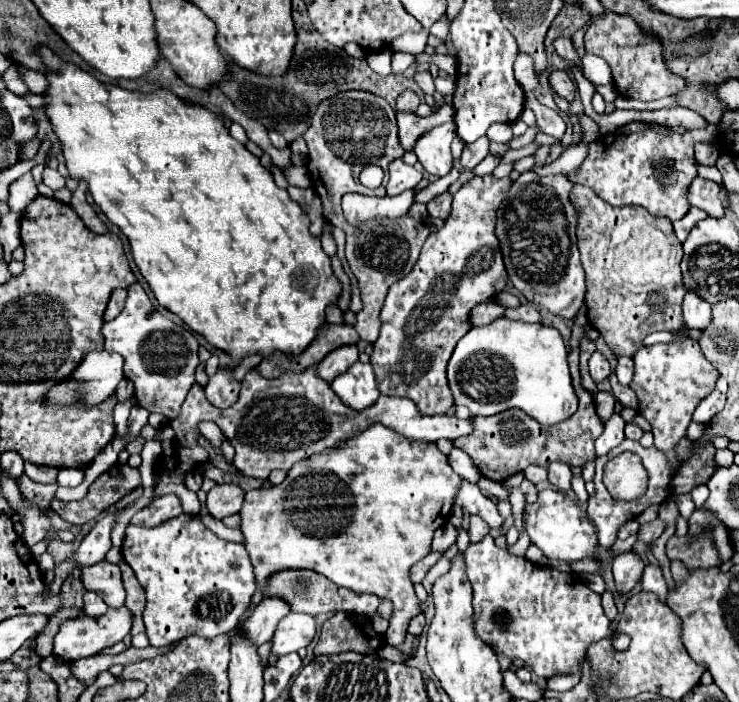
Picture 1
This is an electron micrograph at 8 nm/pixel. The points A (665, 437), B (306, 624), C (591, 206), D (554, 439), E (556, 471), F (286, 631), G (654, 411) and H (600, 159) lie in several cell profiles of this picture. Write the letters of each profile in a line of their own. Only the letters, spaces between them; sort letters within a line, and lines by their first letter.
A G
B F
C
D
E
H

